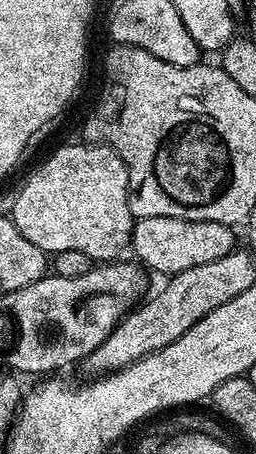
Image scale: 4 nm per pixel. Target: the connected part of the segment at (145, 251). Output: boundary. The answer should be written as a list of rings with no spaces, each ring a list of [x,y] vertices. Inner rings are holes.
[[[140,217],[135,220],[134,229],[130,233],[129,248],[134,249],[133,256],[151,274],[154,272],[173,275],[188,271],[188,267],[201,267],[203,263],[224,259],[224,255],[235,252],[234,233],[235,230],[224,223],[171,217]]]

